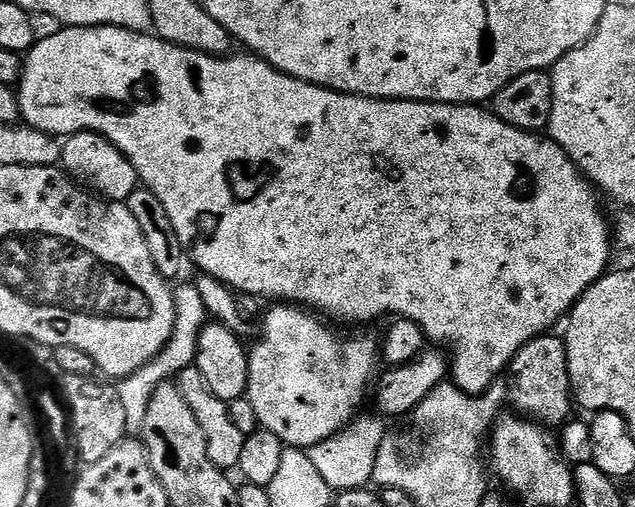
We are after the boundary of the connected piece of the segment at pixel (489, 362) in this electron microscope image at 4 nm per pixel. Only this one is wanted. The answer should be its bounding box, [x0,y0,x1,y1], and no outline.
[16,26,615,395]

